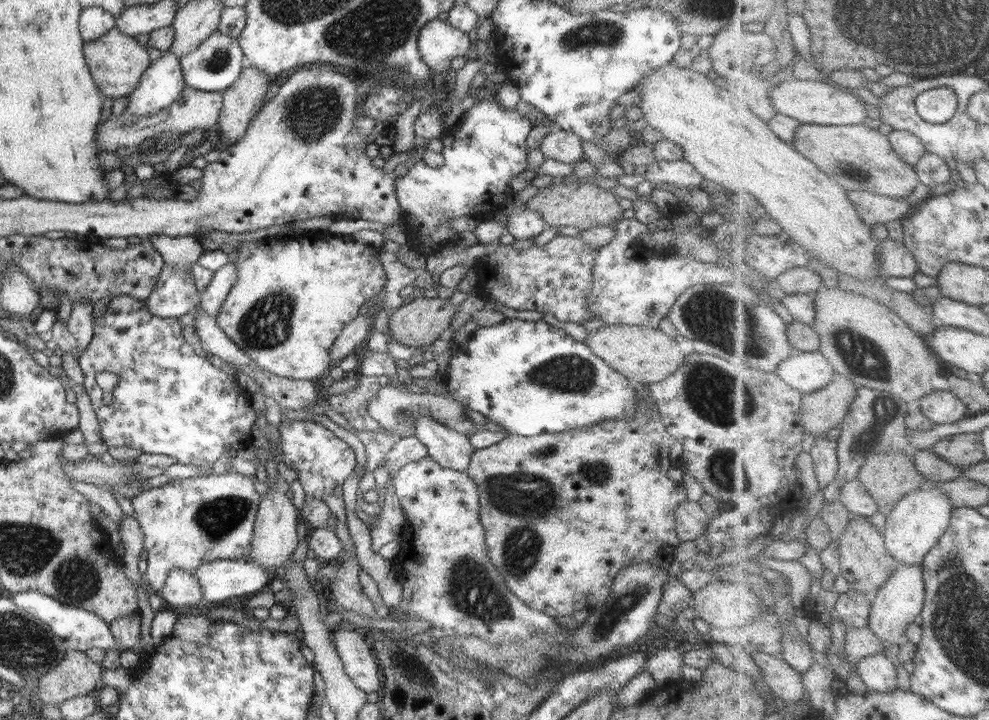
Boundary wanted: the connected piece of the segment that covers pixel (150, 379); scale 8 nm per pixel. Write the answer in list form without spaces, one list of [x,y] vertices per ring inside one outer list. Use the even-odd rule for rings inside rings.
[[[128,295],[112,297],[108,310],[95,318],[90,344],[78,356],[85,376],[83,385],[100,423],[101,442],[106,446],[130,446],[143,454],[168,456],[176,459],[178,464],[196,466],[206,475],[224,475],[233,470],[232,459],[237,451],[252,445],[250,433],[257,416],[250,408],[249,394],[237,379],[214,367],[209,356],[184,340],[182,327],[177,318],[154,316],[145,301]],[[98,372],[114,372],[119,378],[110,404],[103,404],[104,392],[96,383]]]

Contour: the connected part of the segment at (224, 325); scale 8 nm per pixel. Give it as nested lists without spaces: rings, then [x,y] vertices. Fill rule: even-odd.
[[[290,224],[273,225],[268,228],[261,228],[260,230],[250,233],[248,242],[239,242],[233,252],[234,260],[237,266],[237,279],[234,286],[230,289],[226,300],[221,304],[221,309],[215,316],[217,325],[226,333],[226,336],[233,340],[248,356],[255,360],[262,368],[276,373],[278,376],[293,378],[294,380],[314,380],[326,375],[333,366],[329,355],[329,348],[332,346],[333,340],[336,340],[343,328],[347,327],[359,314],[360,306],[366,304],[367,301],[374,301],[379,296],[381,291],[385,288],[386,275],[384,267],[378,258],[380,248],[378,246],[365,246],[355,242],[349,237],[338,236],[328,231],[318,232],[303,232],[300,227],[292,236],[286,234]]]

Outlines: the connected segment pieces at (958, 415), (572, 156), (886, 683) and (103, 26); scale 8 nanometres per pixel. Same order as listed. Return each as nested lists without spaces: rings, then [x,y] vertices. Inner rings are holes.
[[[938,390],[920,400],[920,410],[934,423],[952,424],[972,415],[968,404],[953,391]]]
[[[562,129],[551,130],[544,136],[539,149],[545,158],[572,164],[584,160],[582,141],[577,134]]]
[[[884,652],[863,658],[858,664],[858,670],[870,691],[892,693],[899,690],[898,668]]]
[[[101,6],[83,8],[79,16],[79,31],[83,43],[94,42],[116,26],[115,12]]]

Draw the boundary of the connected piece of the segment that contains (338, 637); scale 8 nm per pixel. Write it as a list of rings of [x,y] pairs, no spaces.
[[[340,627],[332,630],[333,645],[351,681],[364,692],[381,692],[379,662],[362,631]]]

